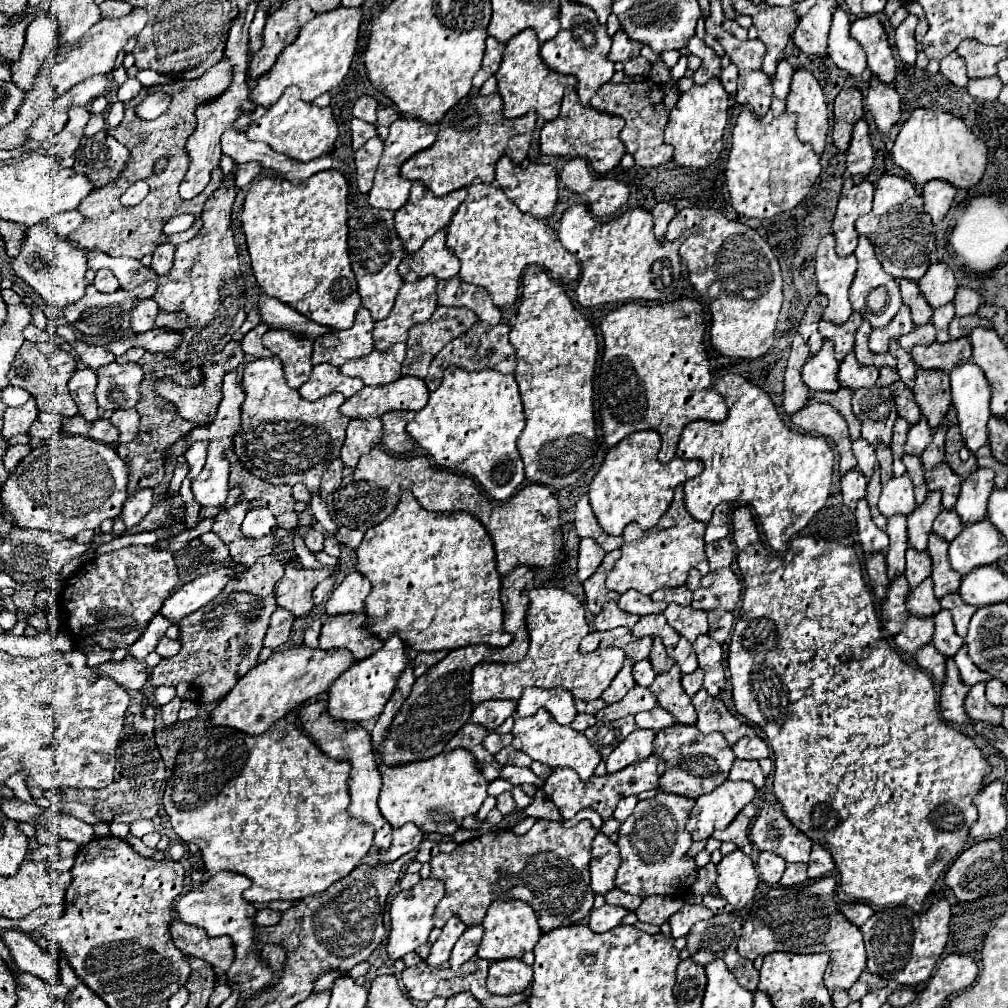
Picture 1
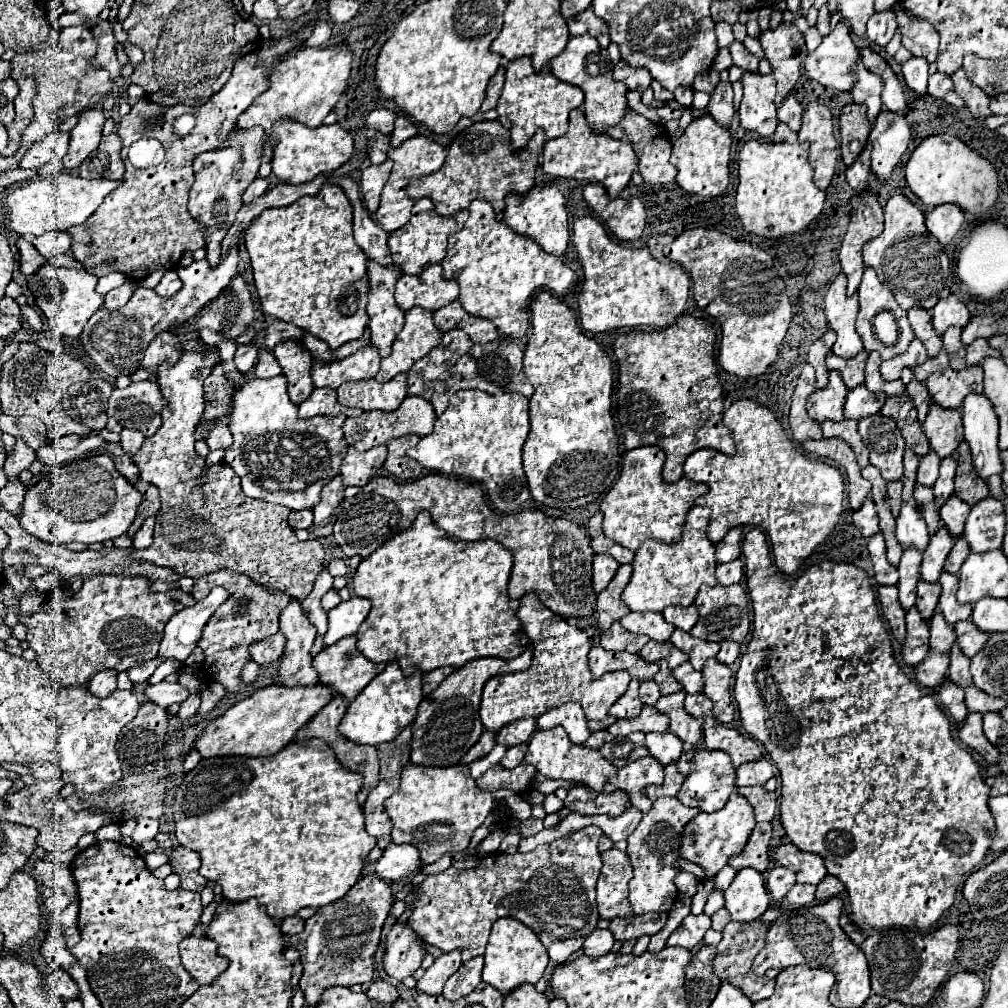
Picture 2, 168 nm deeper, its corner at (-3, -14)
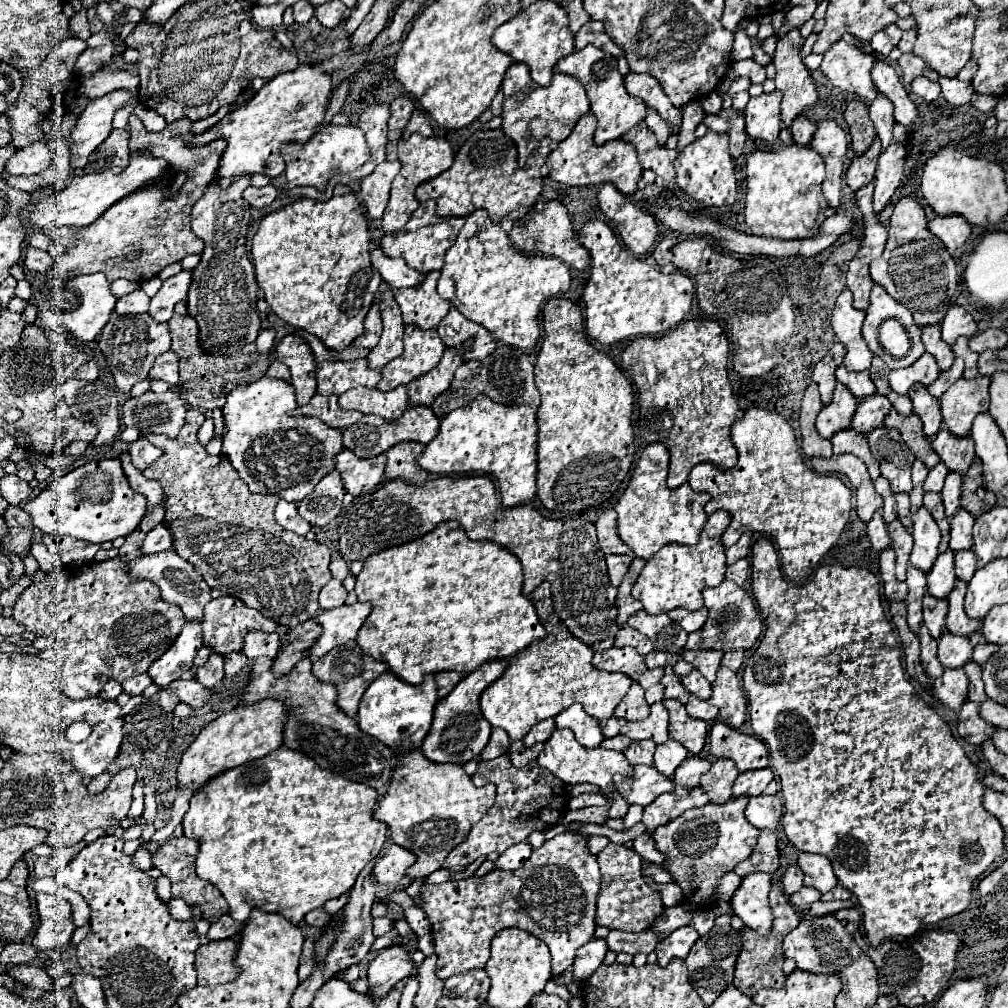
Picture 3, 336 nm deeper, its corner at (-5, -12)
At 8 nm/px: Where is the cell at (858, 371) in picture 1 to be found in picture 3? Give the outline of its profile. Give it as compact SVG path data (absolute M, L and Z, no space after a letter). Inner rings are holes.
M872 394L858 400L858 406L852 418L852 428L858 432L870 432L870 428L878 428L878 424L882 424L890 408L892 408L890 400L882 394Z

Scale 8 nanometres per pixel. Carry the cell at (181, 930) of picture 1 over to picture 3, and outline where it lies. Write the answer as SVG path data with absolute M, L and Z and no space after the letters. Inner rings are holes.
M210 940L196 950L194 968L198 972L200 986L218 986L226 982L234 982L238 976L232 958L238 950L234 940Z

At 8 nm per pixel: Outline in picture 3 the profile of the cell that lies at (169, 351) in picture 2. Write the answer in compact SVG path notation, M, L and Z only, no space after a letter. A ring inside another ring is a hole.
M172 350L160 354L154 360L154 366L150 368L150 378L160 378L168 384L176 384L178 382L178 354Z

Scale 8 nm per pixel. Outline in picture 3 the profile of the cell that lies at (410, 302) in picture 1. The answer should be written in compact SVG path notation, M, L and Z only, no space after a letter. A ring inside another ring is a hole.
M408 324L404 330L404 352L382 368L382 380L376 388L386 392L398 384L412 382L416 376L422 376L438 364L444 348L446 346L434 328L422 330L414 324Z

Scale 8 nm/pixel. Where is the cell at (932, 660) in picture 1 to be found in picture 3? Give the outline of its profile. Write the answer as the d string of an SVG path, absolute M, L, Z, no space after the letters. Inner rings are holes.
M966 700L958 712L958 734L972 746L980 746L982 740L990 738L994 732L992 724L986 724L978 716L978 704Z

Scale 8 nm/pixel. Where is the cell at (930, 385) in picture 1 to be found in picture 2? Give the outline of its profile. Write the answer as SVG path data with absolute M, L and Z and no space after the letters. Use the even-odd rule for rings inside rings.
M932 404L922 428L930 440L930 448L940 458L952 456L958 444L964 440L960 410L944 410L938 404Z

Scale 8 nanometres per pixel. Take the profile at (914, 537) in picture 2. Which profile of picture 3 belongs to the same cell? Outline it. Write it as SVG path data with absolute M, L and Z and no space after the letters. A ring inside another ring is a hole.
M924 506L912 514L912 538L914 550L910 554L910 564L922 568L922 572L928 572L938 556L940 528Z

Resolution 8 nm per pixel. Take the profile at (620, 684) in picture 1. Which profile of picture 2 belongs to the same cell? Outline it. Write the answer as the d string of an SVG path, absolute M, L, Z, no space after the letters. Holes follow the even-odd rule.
M632 678L626 694L620 700L616 700L616 704L610 708L612 716L616 716L616 718L636 718L640 714L644 704L638 698L638 686L640 686L640 682L636 678Z

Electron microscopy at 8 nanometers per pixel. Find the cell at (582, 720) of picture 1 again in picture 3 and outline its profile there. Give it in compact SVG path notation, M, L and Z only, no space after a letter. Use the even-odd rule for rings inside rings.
M618 734L618 736L614 736L614 738L604 738L600 746L602 746L602 748L610 748L610 750L618 750L618 752L622 752L622 750L628 748L628 744L630 744L630 738Z

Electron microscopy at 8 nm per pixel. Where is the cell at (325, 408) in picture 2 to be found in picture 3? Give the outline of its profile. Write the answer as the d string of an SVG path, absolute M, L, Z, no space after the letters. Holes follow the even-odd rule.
M318 392L306 406L298 406L294 412L302 414L302 416L316 416L322 422L326 422L328 426L342 428L342 430L348 428L350 424L354 424L362 416L362 412L356 412L356 410L354 412L342 410L338 406L338 400L336 400L334 394L324 396L324 394L318 394Z

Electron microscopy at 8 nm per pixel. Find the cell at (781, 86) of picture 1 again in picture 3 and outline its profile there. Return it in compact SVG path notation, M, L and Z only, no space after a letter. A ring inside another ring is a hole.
M800 114L800 116L794 118L794 122L790 124L790 132L792 132L796 144L806 146L806 144L810 142L810 136L814 134L814 122L810 122L804 114Z

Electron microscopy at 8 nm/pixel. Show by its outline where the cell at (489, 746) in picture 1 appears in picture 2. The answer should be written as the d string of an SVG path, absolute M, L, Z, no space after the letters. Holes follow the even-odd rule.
M526 744L512 746L512 748L508 748L508 752L506 752L506 754L504 754L504 758L500 760L500 764L502 764L502 766L506 766L506 768L516 768L518 764L522 764L524 754L526 754Z

